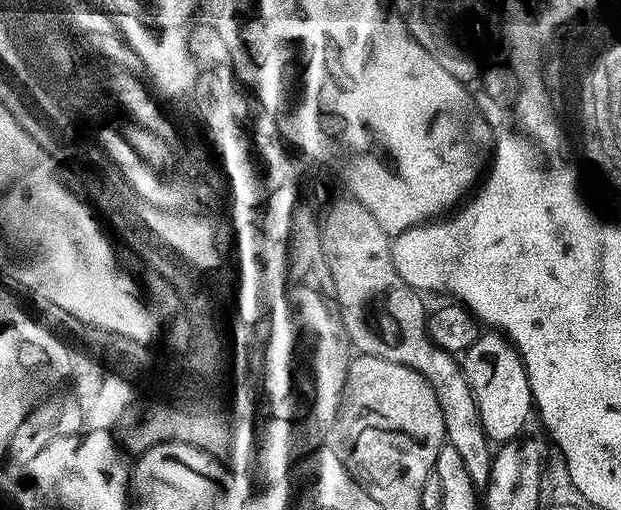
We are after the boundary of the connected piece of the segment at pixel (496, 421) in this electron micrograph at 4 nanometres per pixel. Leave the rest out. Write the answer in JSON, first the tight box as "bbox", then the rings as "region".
{"bbox":[462,333,534,445],"region":[[[499,333],[481,334],[480,339],[463,353],[462,366],[489,440],[503,445],[521,438],[525,434],[524,426],[528,418],[533,418],[534,404],[528,373],[515,345]]]}

